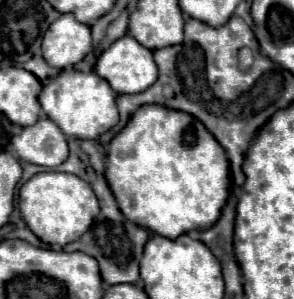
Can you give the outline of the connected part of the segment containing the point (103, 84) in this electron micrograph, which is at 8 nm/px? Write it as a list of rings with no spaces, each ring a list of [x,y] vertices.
[[[60,72],[54,80],[44,84],[40,104],[46,116],[54,120],[66,136],[74,136],[80,140],[98,138],[102,132],[108,132],[112,126],[118,124],[116,94],[104,78],[96,76],[96,72]]]

